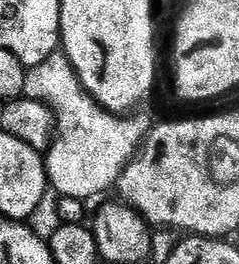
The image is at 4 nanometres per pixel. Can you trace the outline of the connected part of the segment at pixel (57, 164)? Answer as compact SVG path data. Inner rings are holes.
M58 53L47 57L37 67L28 68L25 76L24 98L37 99L45 104L53 112L55 120L55 132L57 136L53 139L53 148L45 159L45 170L49 172L49 185L58 196L79 198L84 201L91 200L92 195L101 195L108 187L112 188L117 180L121 178L125 168L133 162L143 143L143 131L141 135L141 123L137 119L120 119L120 114L106 110L101 104L93 100L92 95L86 91L77 76L68 56Z

